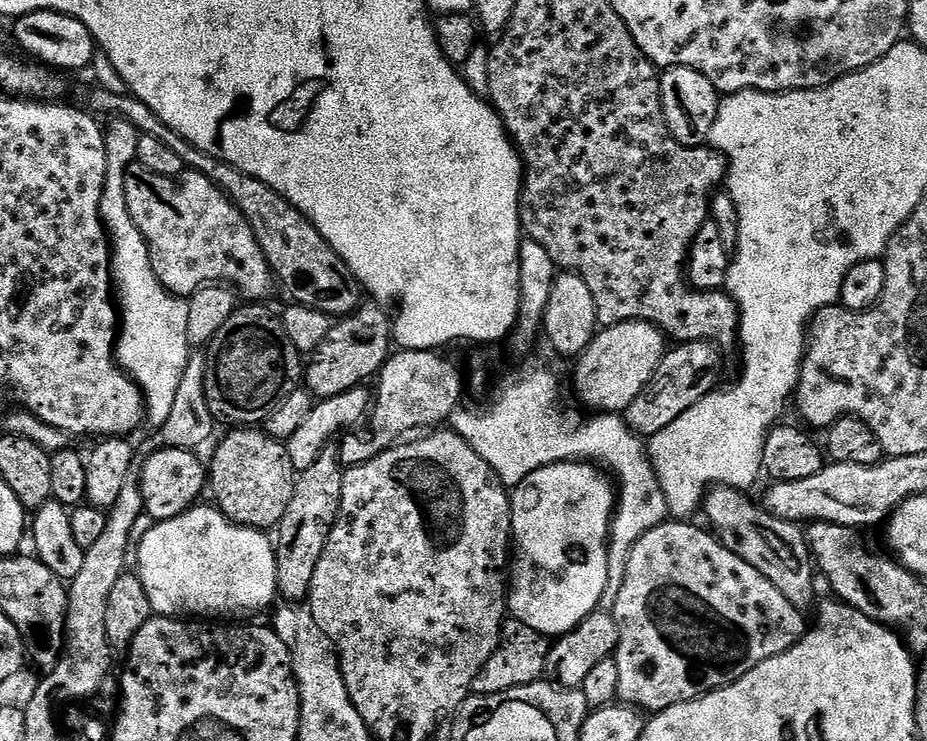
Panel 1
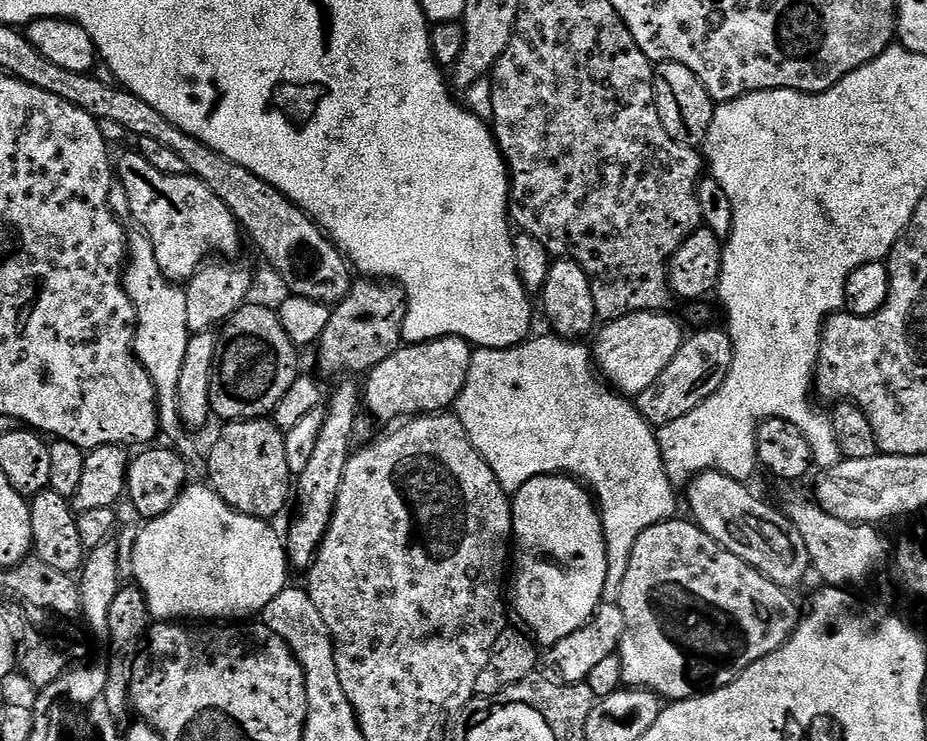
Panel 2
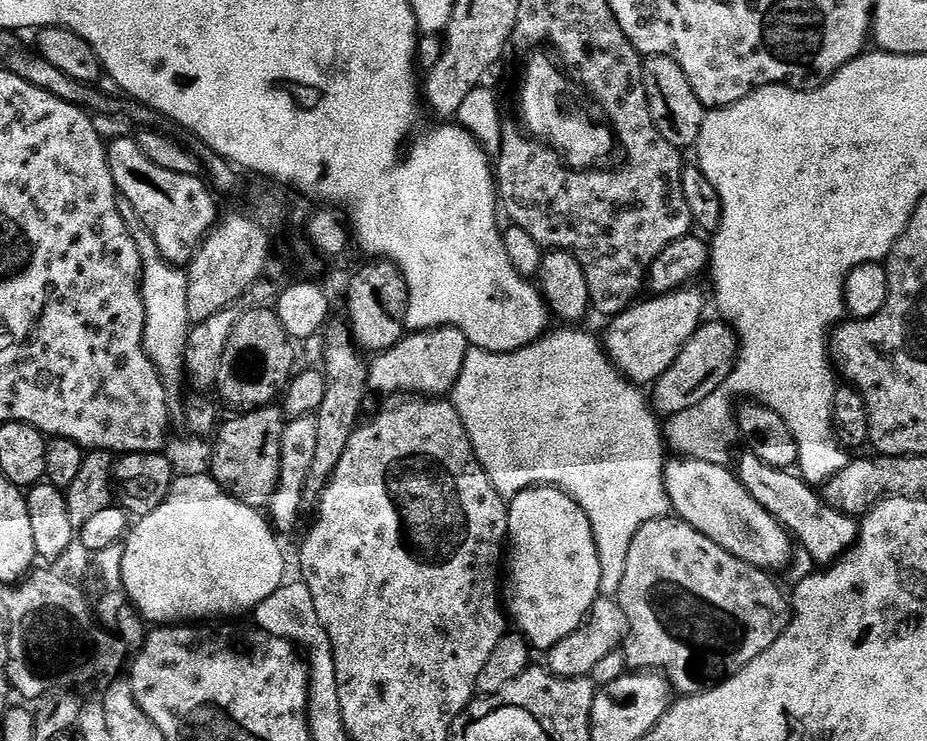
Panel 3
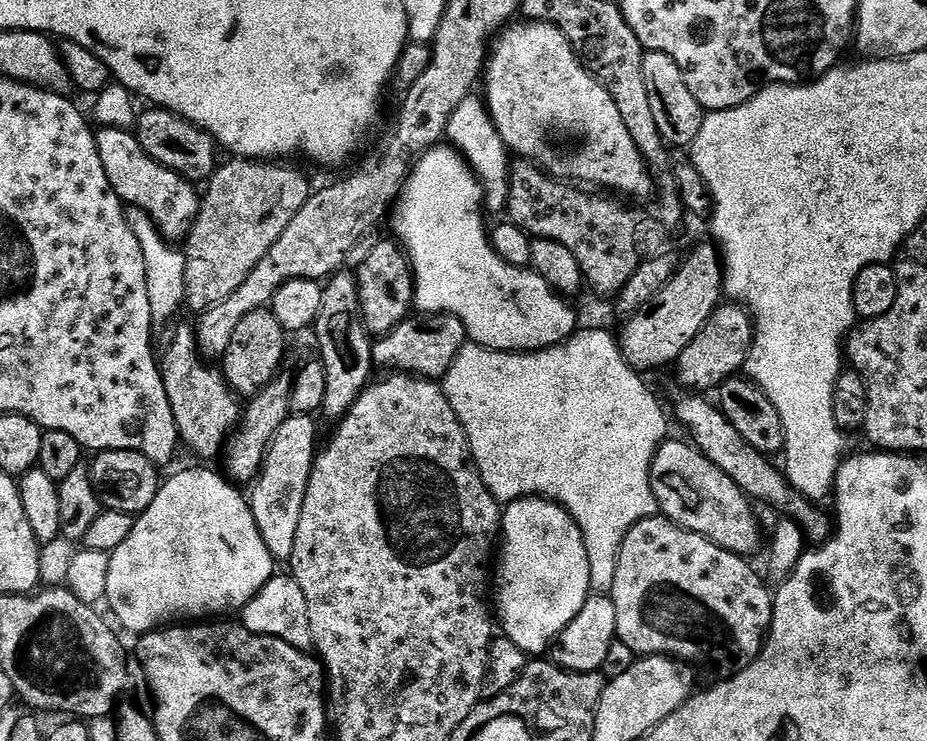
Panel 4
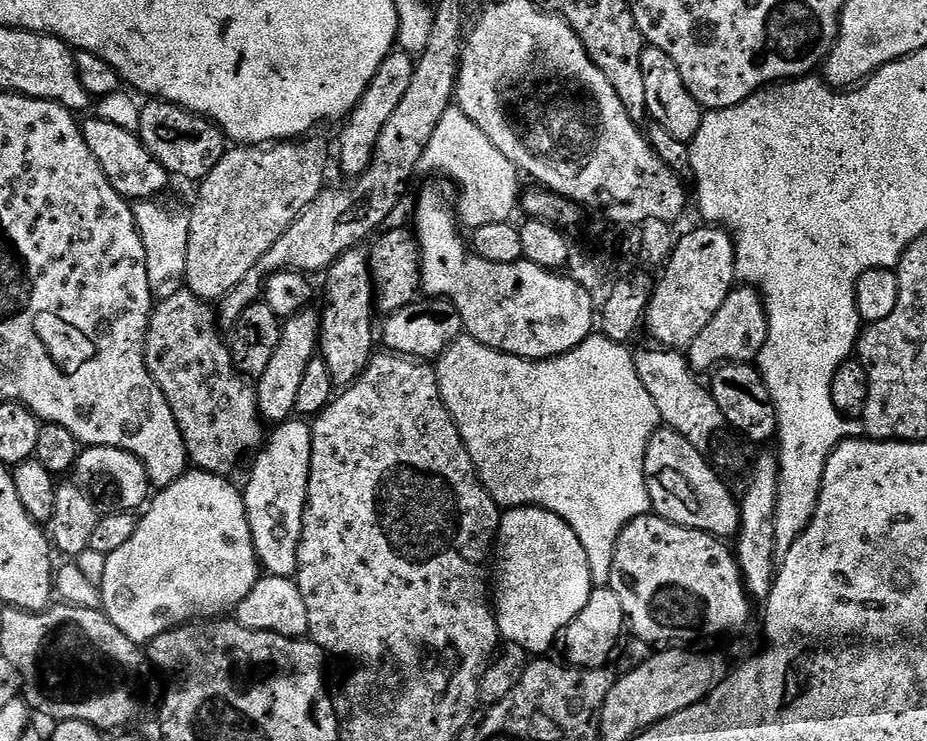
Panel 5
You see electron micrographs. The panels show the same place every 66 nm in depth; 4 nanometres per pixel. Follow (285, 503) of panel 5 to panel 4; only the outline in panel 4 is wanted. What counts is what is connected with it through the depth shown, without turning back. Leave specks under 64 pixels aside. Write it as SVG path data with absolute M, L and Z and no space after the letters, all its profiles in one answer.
M293 414L286 422L282 422L282 430L274 438L271 447L268 448L268 457L264 460L264 466L260 469L258 479L250 492L252 513L258 522L258 528L270 554L278 562L288 562L292 559L294 550L294 538L298 534L298 520L302 518L302 502L306 502L306 490L310 482L312 467L316 464L318 455L318 443L316 444L316 424L312 416Z

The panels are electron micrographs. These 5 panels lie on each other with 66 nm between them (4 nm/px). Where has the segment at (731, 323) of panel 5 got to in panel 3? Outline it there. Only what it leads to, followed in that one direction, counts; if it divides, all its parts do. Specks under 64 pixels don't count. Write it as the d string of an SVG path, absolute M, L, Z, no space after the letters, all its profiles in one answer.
M720 318L715 319L701 323L698 331L684 344L674 366L670 366L666 374L659 376L656 383L651 385L650 403L661 417L682 414L682 410L698 406L702 398L710 398L710 394L714 394L714 390L718 390L718 386L730 378L740 358L740 337L731 324Z

